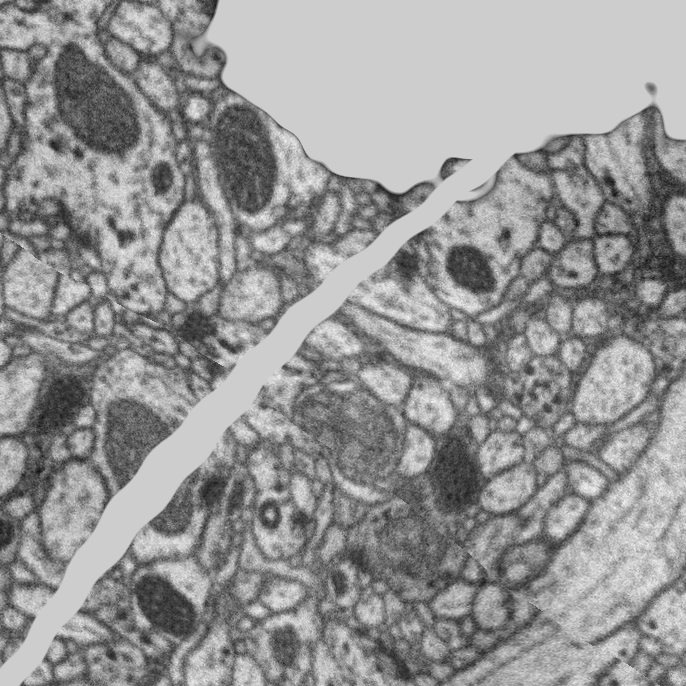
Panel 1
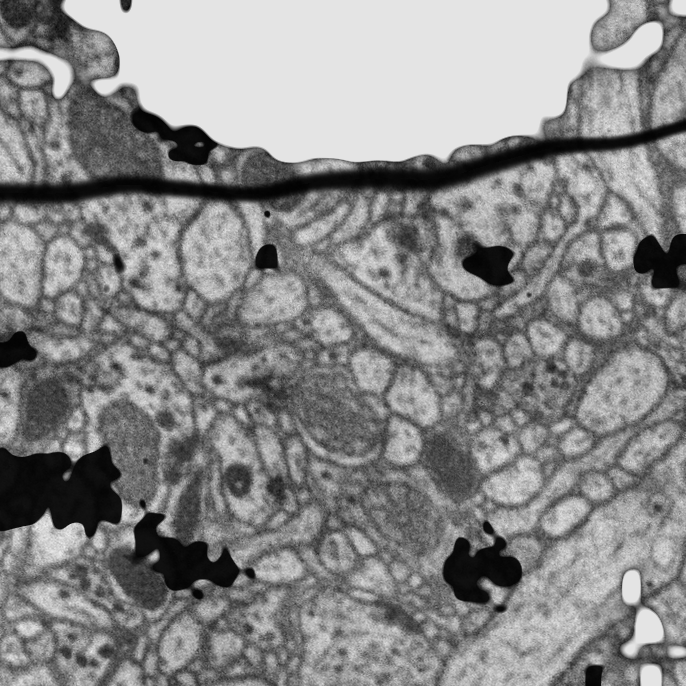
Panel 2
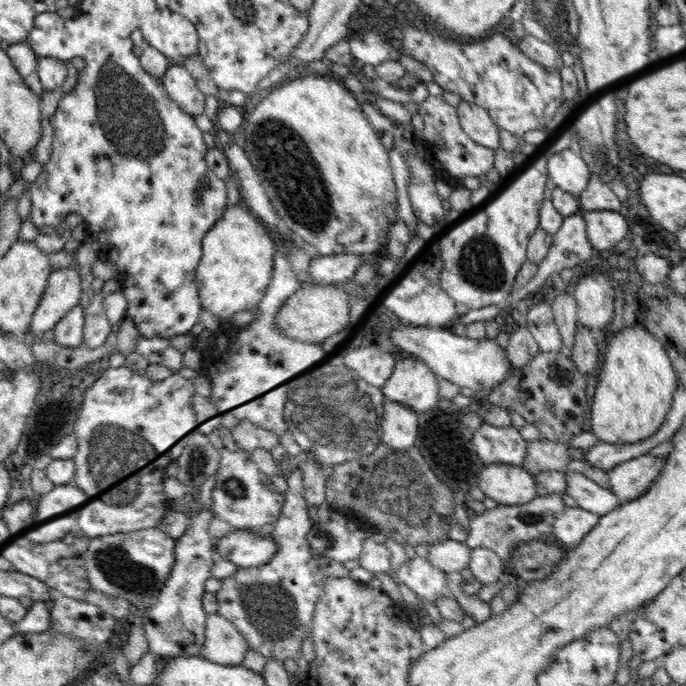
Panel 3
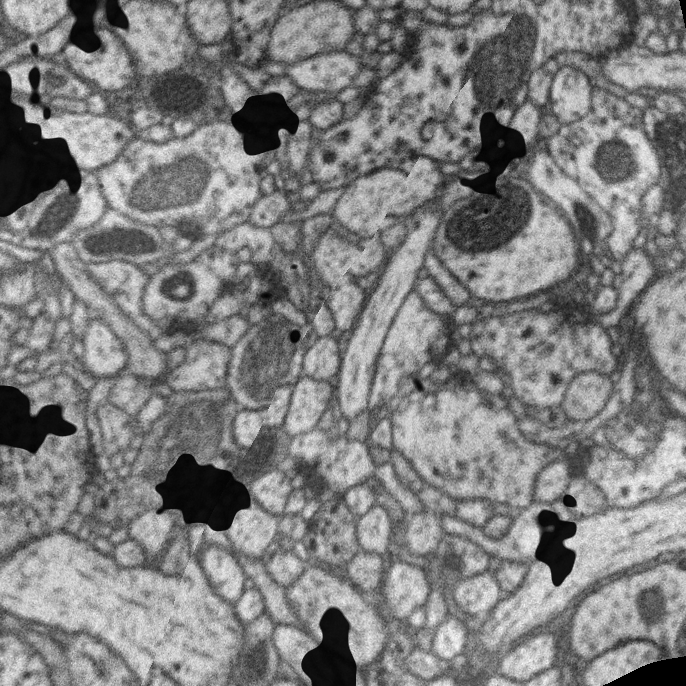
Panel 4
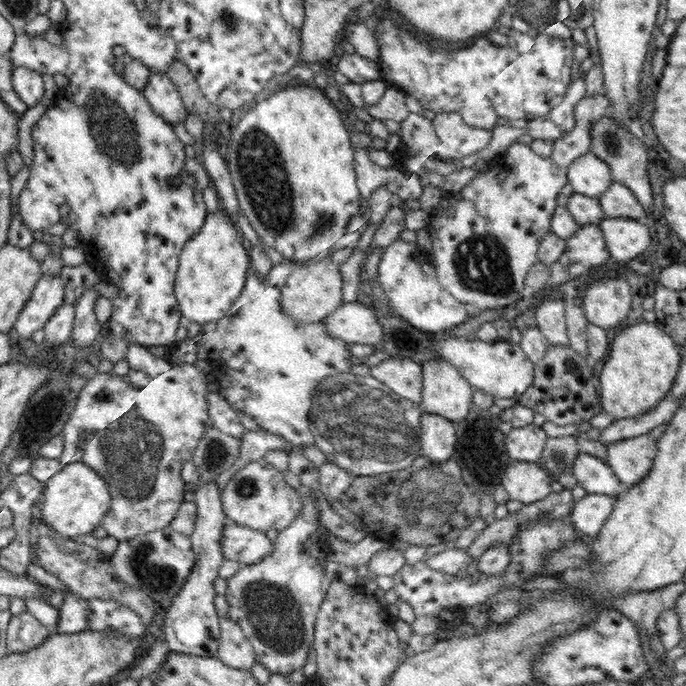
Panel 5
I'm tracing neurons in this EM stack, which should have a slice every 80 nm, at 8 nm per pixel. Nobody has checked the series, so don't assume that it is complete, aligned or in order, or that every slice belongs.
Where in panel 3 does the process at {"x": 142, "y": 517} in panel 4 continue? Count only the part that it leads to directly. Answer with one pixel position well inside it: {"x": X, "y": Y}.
{"x": 452, "y": 556}

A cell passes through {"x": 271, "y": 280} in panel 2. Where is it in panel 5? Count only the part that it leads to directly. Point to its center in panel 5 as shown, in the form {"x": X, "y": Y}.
{"x": 314, "y": 289}

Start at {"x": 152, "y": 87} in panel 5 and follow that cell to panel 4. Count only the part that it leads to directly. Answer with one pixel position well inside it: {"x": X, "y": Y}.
{"x": 525, "y": 125}

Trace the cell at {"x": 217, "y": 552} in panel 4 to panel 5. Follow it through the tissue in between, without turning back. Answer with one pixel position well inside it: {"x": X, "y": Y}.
{"x": 589, "y": 515}

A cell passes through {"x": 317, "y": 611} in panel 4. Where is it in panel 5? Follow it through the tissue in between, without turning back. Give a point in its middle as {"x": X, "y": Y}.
{"x": 639, "y": 371}

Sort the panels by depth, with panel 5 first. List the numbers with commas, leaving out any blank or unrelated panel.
5, 3, 1, 2, 4

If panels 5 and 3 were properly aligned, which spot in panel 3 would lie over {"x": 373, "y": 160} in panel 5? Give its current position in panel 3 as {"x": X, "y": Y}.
{"x": 407, "y": 152}

